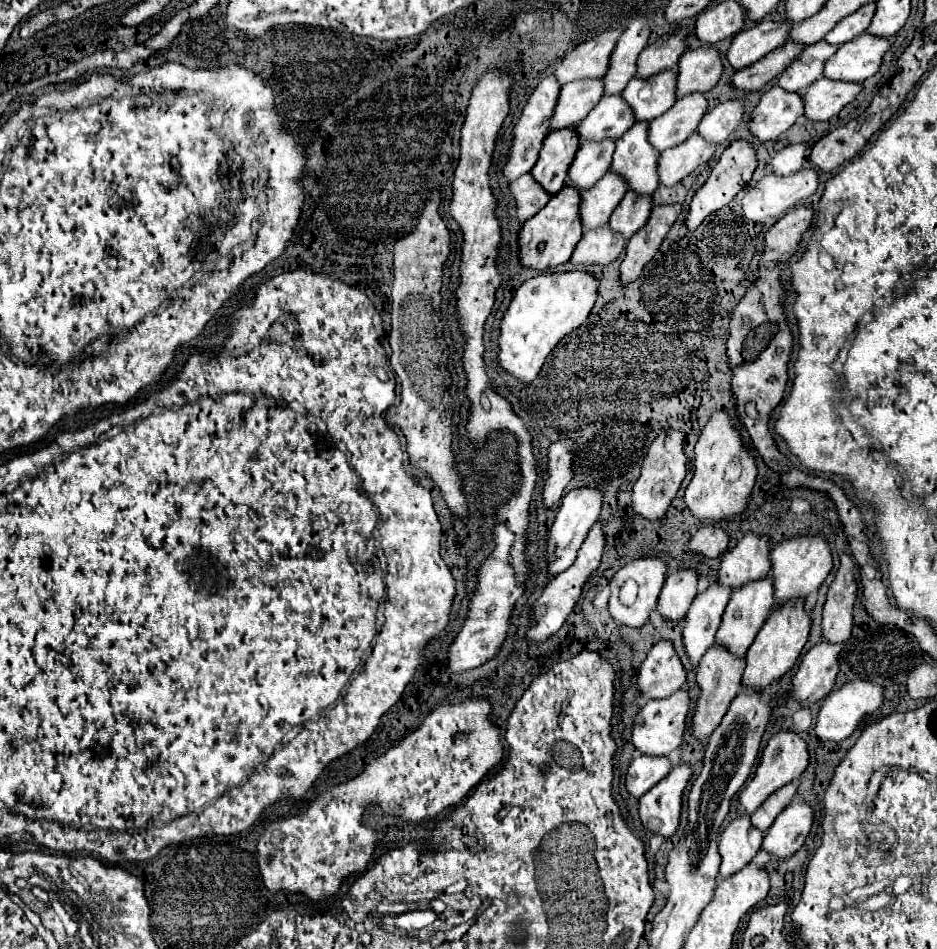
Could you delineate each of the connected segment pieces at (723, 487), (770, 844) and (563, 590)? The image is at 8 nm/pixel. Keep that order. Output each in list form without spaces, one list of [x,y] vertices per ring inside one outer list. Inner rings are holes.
[[[713,413],[711,421],[705,425],[705,429],[699,435],[699,441],[695,443],[693,467],[695,475],[683,495],[683,501],[693,517],[701,521],[709,519],[711,523],[719,525],[721,519],[737,517],[747,509],[757,469],[751,453],[743,447],[741,435],[729,413]]]
[[[793,801],[781,811],[775,823],[765,833],[761,849],[775,855],[777,859],[791,857],[801,849],[813,823],[813,809],[803,801]]]
[[[595,523],[595,527],[593,527],[593,529],[589,531],[589,535],[585,537],[581,549],[577,551],[575,563],[573,563],[569,569],[565,569],[561,575],[557,575],[557,577],[545,587],[543,595],[533,603],[533,621],[535,621],[535,623],[529,625],[527,635],[525,635],[531,643],[541,643],[541,641],[545,641],[547,637],[551,637],[553,633],[557,633],[557,631],[561,629],[561,625],[565,623],[565,619],[573,613],[573,607],[575,607],[575,603],[577,603],[577,599],[579,599],[579,595],[581,595],[583,583],[587,581],[587,577],[589,577],[589,575],[599,567],[599,563],[601,563],[603,545],[605,545],[605,535],[603,535],[603,531],[599,529],[599,523]]]

